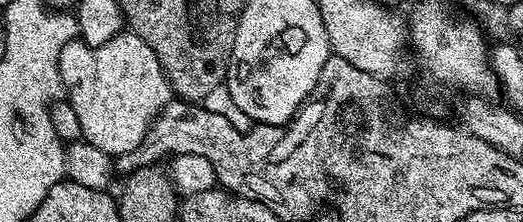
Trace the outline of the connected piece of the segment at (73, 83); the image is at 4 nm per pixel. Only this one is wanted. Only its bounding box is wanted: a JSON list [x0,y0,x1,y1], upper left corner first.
[59,33,172,157]

